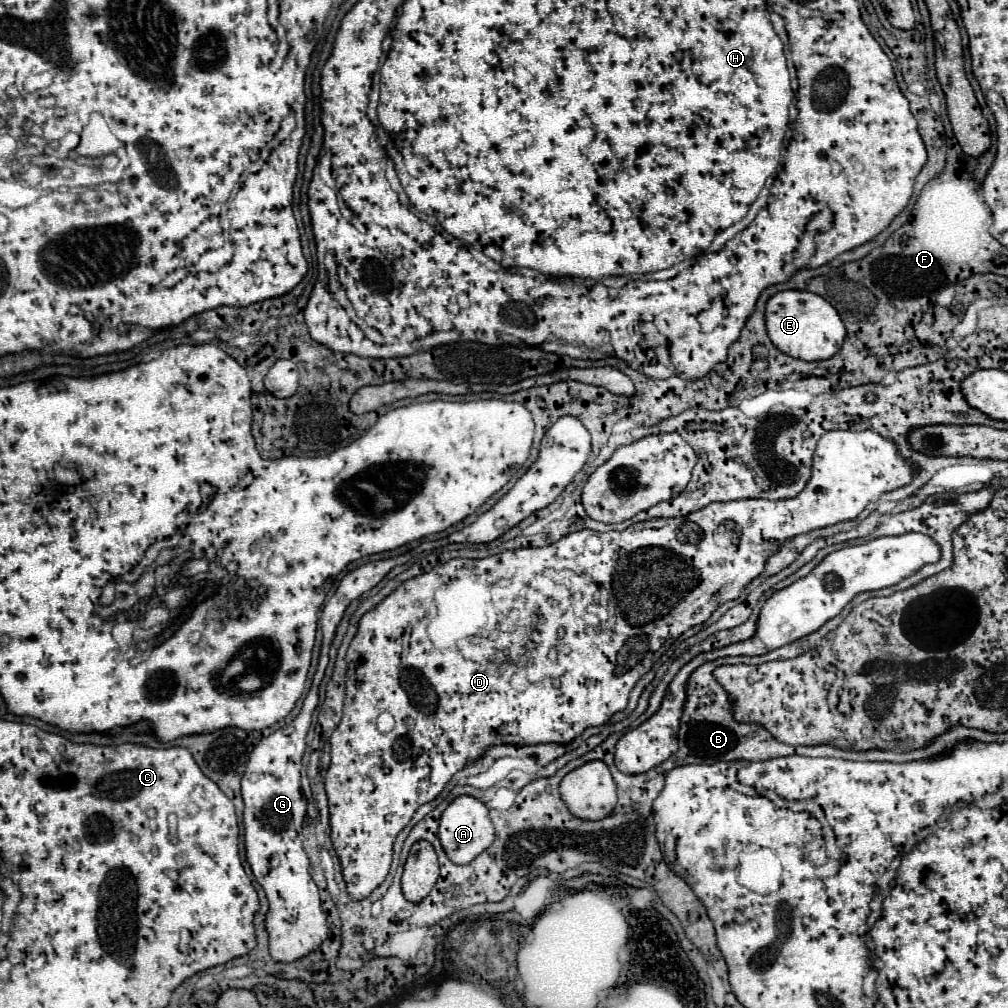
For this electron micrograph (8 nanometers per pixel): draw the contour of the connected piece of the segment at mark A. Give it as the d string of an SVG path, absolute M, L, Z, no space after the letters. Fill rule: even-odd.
M461 795L457 797L441 815L439 823L439 841L447 857L457 865L467 865L473 861L479 853L483 853L495 839L495 829L489 819L489 809L485 803L481 803L475 797Z

